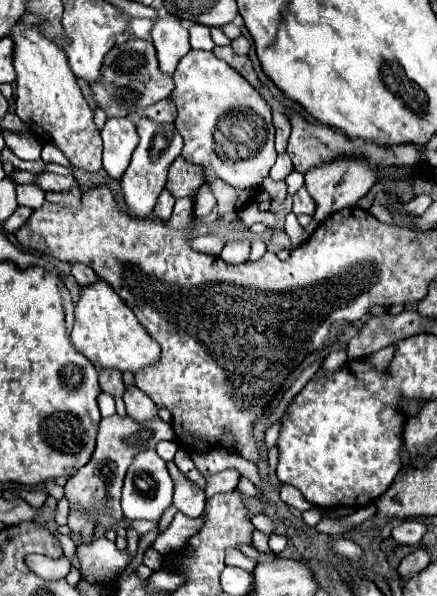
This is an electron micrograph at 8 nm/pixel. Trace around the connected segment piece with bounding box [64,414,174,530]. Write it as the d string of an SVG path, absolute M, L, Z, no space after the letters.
M112 414L108 418L102 418L92 460L86 466L82 466L64 486L70 508L88 510L92 514L92 518L96 520L98 530L116 526L124 518L122 508L120 508L120 490L122 490L124 474L126 474L132 458L144 450L156 448L156 444L160 440L174 440L174 430L172 430L172 424L166 424L158 416L154 416L154 420L146 420L146 422L138 422L138 420L130 418L128 414L126 416Z

